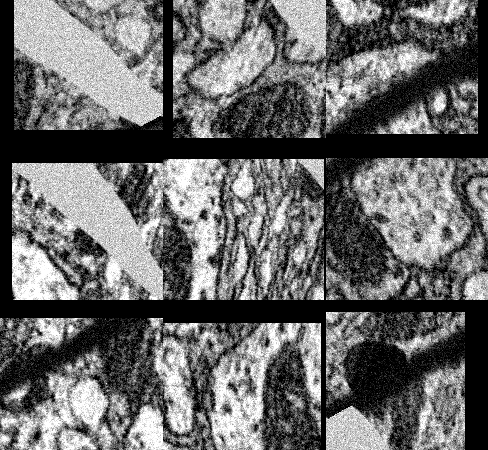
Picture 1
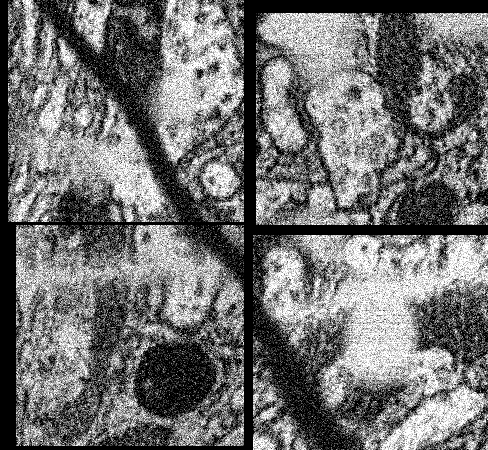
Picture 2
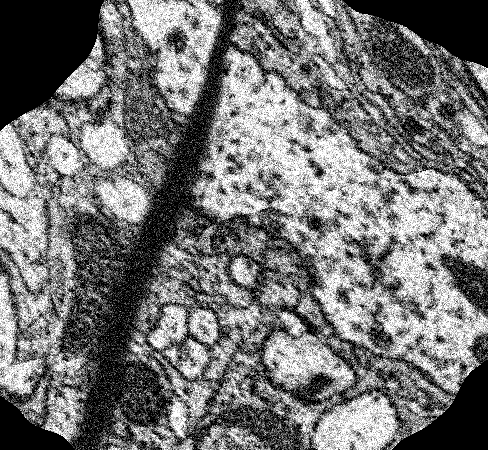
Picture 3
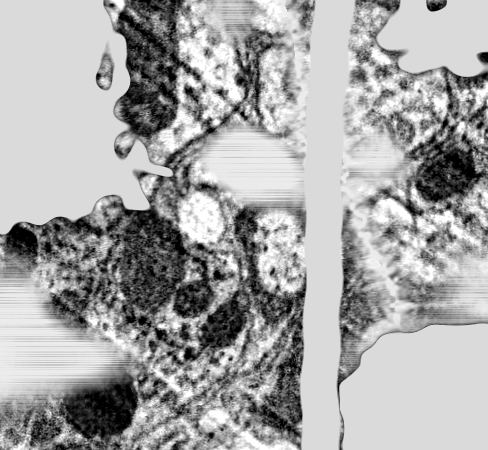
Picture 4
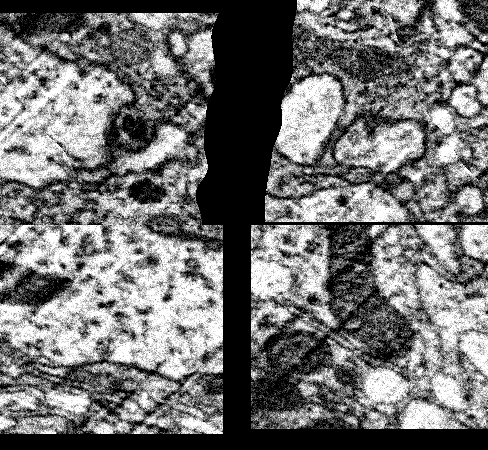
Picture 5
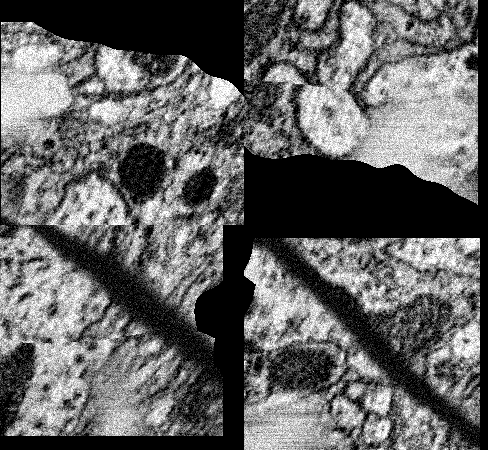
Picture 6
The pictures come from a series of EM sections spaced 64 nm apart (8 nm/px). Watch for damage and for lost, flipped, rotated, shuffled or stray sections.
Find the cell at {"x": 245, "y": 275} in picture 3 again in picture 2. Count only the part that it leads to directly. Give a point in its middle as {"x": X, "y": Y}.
{"x": 219, "y": 181}

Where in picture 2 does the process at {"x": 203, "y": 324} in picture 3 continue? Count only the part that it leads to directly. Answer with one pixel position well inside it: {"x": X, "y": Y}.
{"x": 321, "y": 198}

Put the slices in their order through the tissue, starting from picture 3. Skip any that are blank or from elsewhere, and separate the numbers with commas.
3, 5, 6, 2, 1, 4

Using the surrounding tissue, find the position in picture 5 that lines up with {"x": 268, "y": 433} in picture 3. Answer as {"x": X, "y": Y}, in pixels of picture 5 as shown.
{"x": 385, "y": 61}

